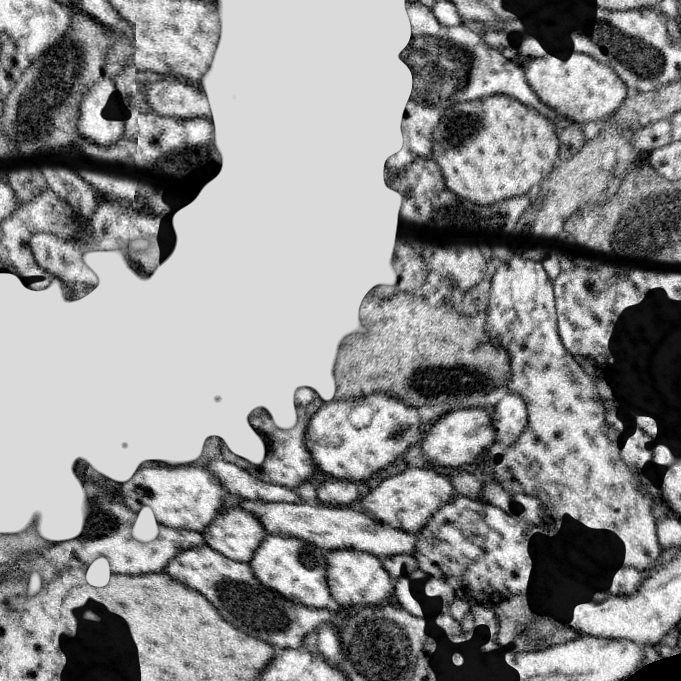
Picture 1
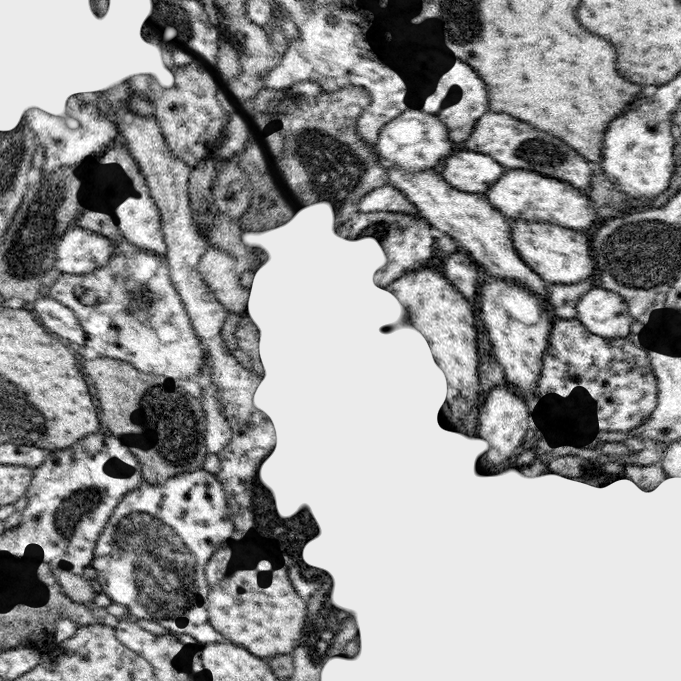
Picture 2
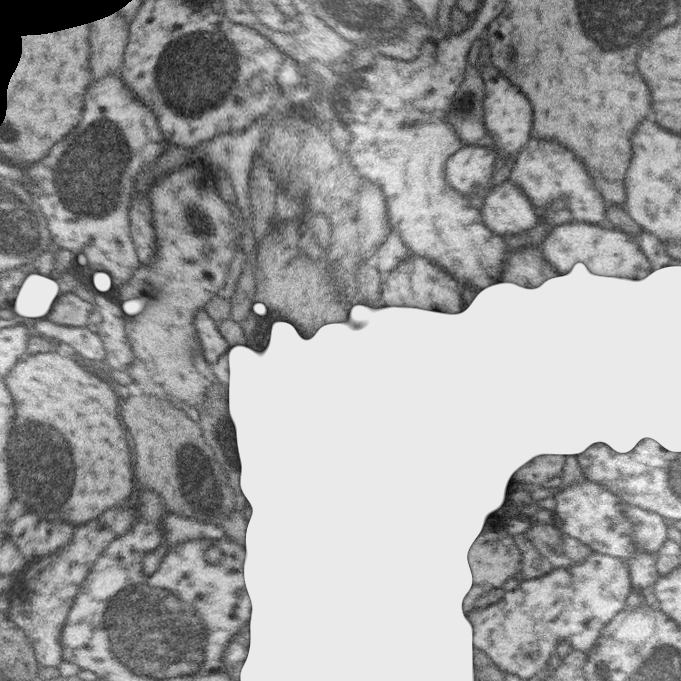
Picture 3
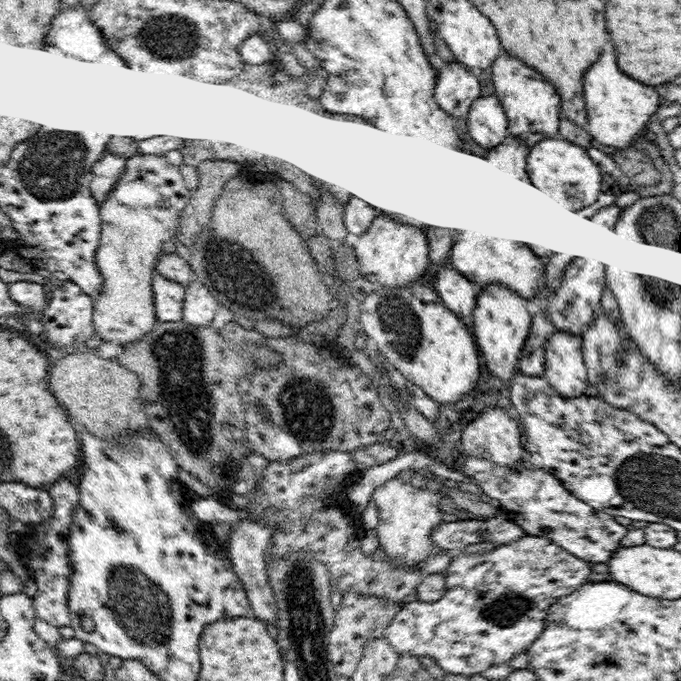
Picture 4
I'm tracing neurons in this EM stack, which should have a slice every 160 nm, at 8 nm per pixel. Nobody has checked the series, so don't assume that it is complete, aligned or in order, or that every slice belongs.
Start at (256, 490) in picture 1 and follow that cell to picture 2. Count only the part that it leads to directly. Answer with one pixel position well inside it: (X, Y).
(383, 198)

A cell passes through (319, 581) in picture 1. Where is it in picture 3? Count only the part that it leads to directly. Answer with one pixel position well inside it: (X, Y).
(605, 265)

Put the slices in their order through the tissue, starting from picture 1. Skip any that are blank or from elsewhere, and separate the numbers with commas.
1, 2, 3, 4

